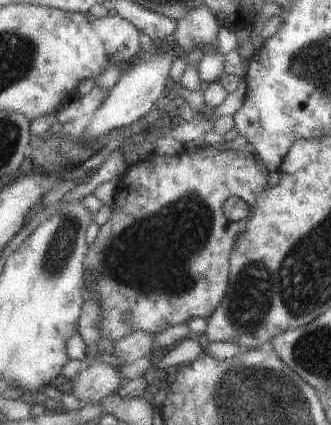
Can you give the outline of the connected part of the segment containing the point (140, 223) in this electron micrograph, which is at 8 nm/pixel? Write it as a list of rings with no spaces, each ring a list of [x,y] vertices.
[[[211,146],[205,148],[197,148],[193,152],[179,152],[177,156],[151,156],[151,158],[141,158],[137,164],[131,164],[121,176],[119,176],[119,186],[115,192],[115,200],[111,204],[111,218],[99,228],[99,234],[95,236],[95,242],[89,244],[87,252],[85,252],[85,264],[83,264],[83,274],[85,274],[85,302],[93,300],[99,306],[99,324],[97,324],[97,332],[101,336],[101,340],[117,340],[125,334],[131,332],[149,332],[149,334],[157,334],[163,332],[165,328],[177,326],[177,324],[187,324],[191,318],[209,318],[215,308],[219,306],[219,302],[223,300],[223,296],[227,294],[227,284],[229,284],[229,256],[231,250],[235,246],[237,236],[243,232],[243,228],[247,226],[247,218],[239,220],[239,222],[231,222],[223,216],[223,202],[231,196],[241,198],[247,208],[251,208],[251,204],[255,202],[255,198],[267,188],[267,174],[261,170],[261,166],[257,164],[257,158],[247,150],[243,154],[237,154],[235,150],[227,150],[227,152],[219,152]]]

